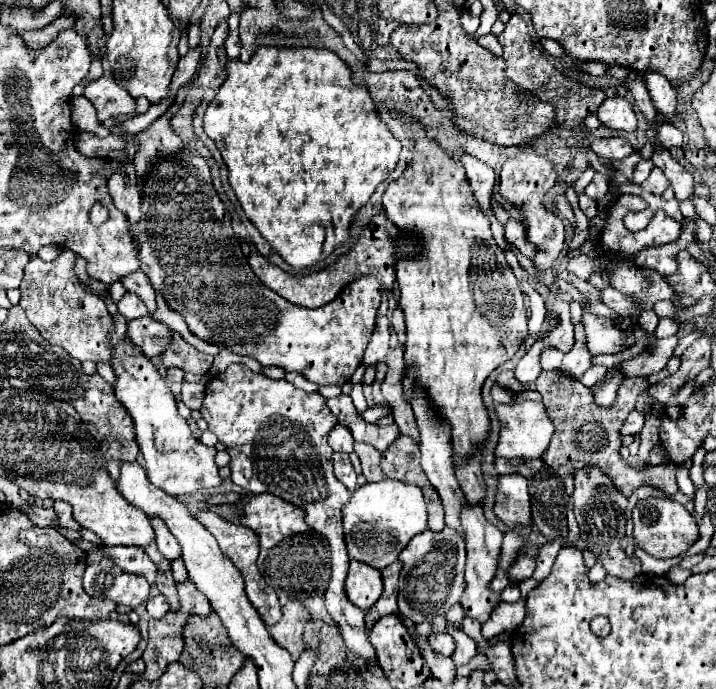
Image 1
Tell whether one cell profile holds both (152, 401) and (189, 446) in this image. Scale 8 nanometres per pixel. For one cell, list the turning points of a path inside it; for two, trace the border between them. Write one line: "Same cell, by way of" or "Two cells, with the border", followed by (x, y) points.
Same cell, by way of (176, 424)

